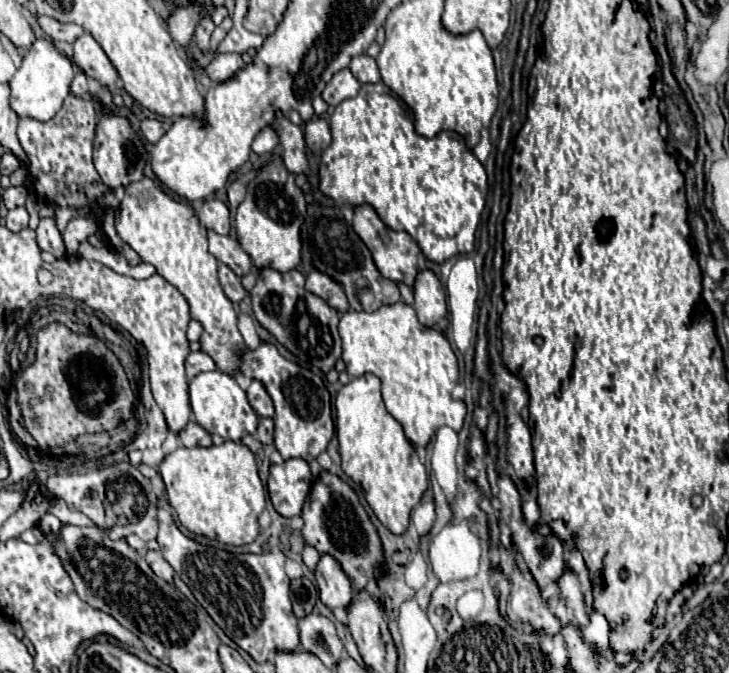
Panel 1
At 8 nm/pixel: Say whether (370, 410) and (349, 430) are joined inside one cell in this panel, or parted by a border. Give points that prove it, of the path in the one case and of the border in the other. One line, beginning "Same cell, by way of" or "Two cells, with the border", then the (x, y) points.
Same cell, by way of (355, 416)

